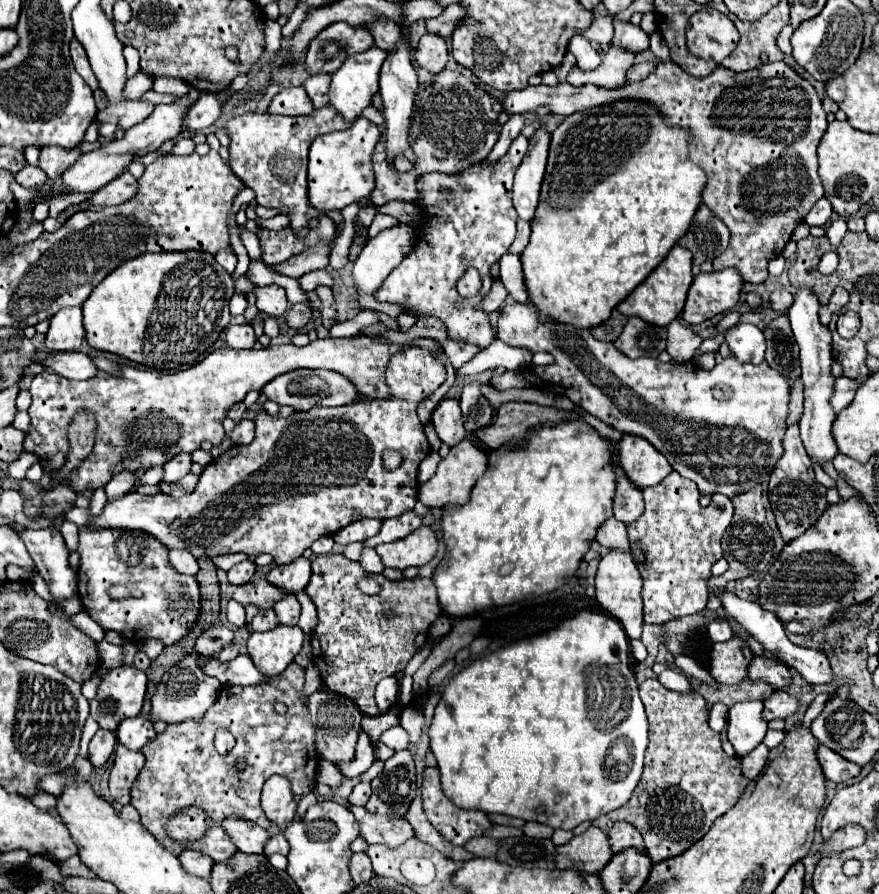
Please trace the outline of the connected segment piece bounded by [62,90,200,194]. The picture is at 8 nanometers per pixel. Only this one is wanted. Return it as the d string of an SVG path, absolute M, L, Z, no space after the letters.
M190 90L188 96L184 96L182 100L174 102L174 104L160 104L156 106L156 110L142 122L142 124L136 124L132 130L126 130L124 136L120 140L114 140L94 152L88 152L84 156L80 156L76 160L76 164L72 164L66 172L64 172L64 184L76 194L76 192L96 192L100 190L102 186L106 186L108 182L112 182L114 178L118 178L120 174L124 174L130 166L130 162L134 162L136 158L148 154L148 152L154 152L158 150L166 140L170 138L176 138L180 132L182 132L182 120L184 120L184 114L188 110L188 106L192 102L196 102L200 96L198 90Z

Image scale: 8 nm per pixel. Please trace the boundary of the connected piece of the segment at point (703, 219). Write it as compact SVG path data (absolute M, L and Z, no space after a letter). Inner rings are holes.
M702 204L694 216L688 232L678 240L680 246L688 248L694 254L694 264L700 266L706 260L714 260L726 250L730 242L730 232L724 222Z

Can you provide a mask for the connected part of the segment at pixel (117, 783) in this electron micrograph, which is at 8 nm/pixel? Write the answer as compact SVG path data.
M116 746L116 758L110 772L110 794L118 804L130 804L130 788L144 766L144 754Z

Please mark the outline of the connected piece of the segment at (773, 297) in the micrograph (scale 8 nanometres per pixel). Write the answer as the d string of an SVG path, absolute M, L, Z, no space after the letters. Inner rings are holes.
M776 290L770 294L770 308L774 312L782 312L788 310L792 306L792 292L788 290Z

